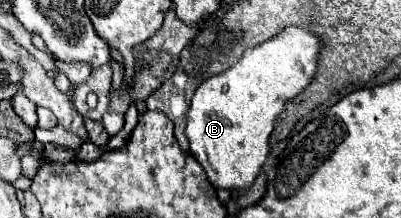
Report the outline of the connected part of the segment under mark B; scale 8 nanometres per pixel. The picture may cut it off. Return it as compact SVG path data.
M286 28L276 38L246 50L224 74L212 76L194 92L186 134L190 152L202 164L214 188L250 188L270 152L270 132L284 102L298 96L316 74L320 40L304 28Z

